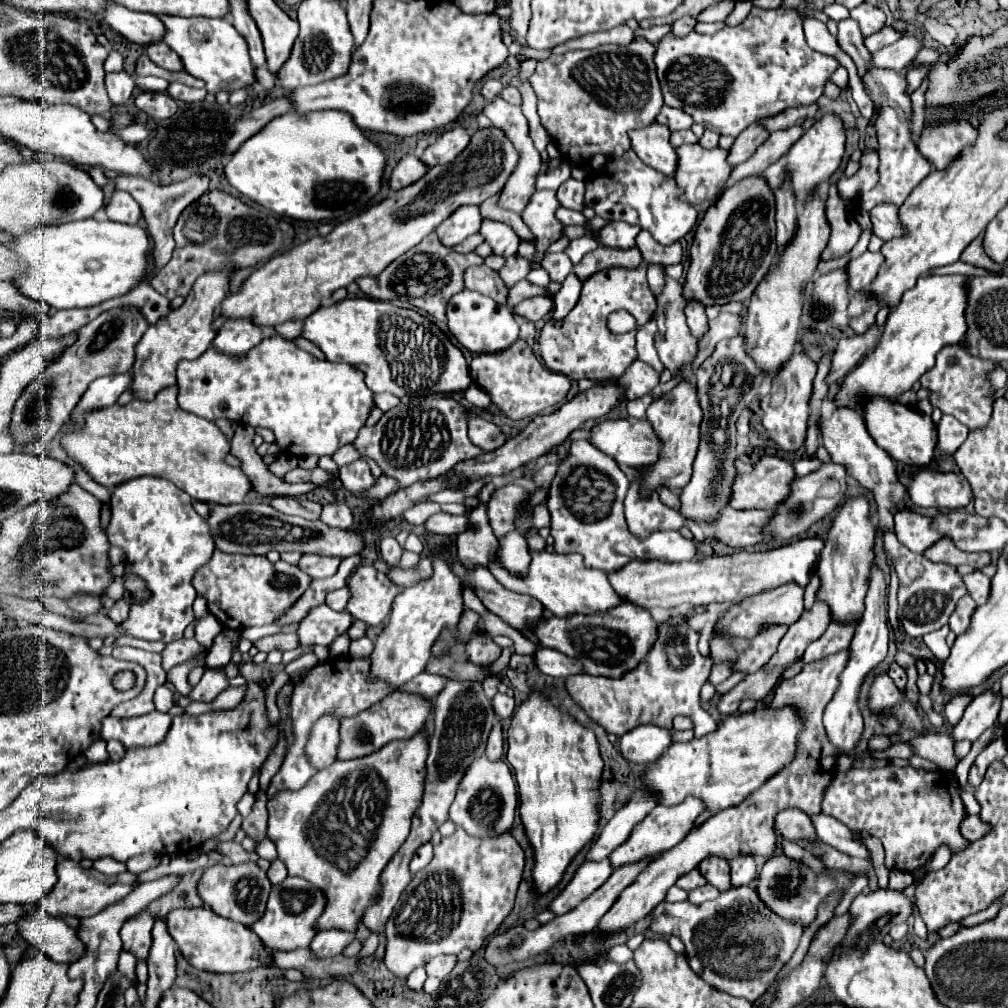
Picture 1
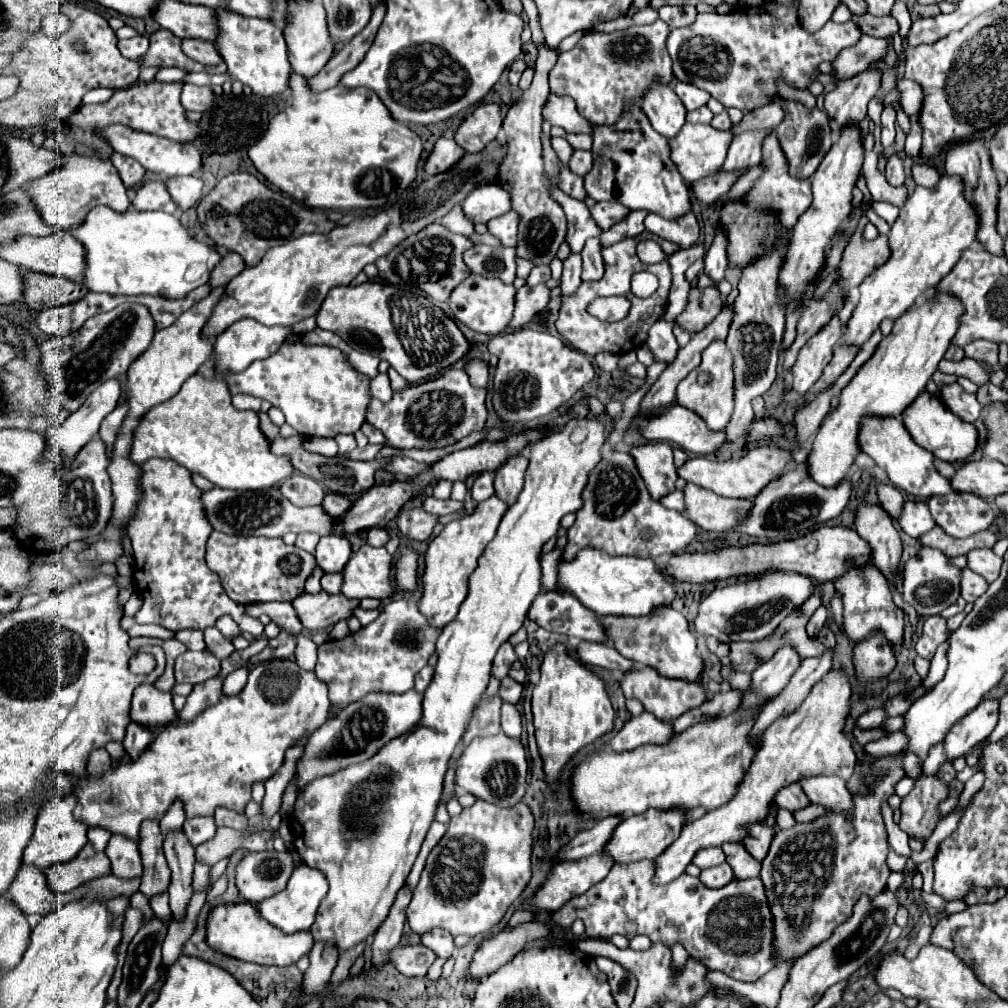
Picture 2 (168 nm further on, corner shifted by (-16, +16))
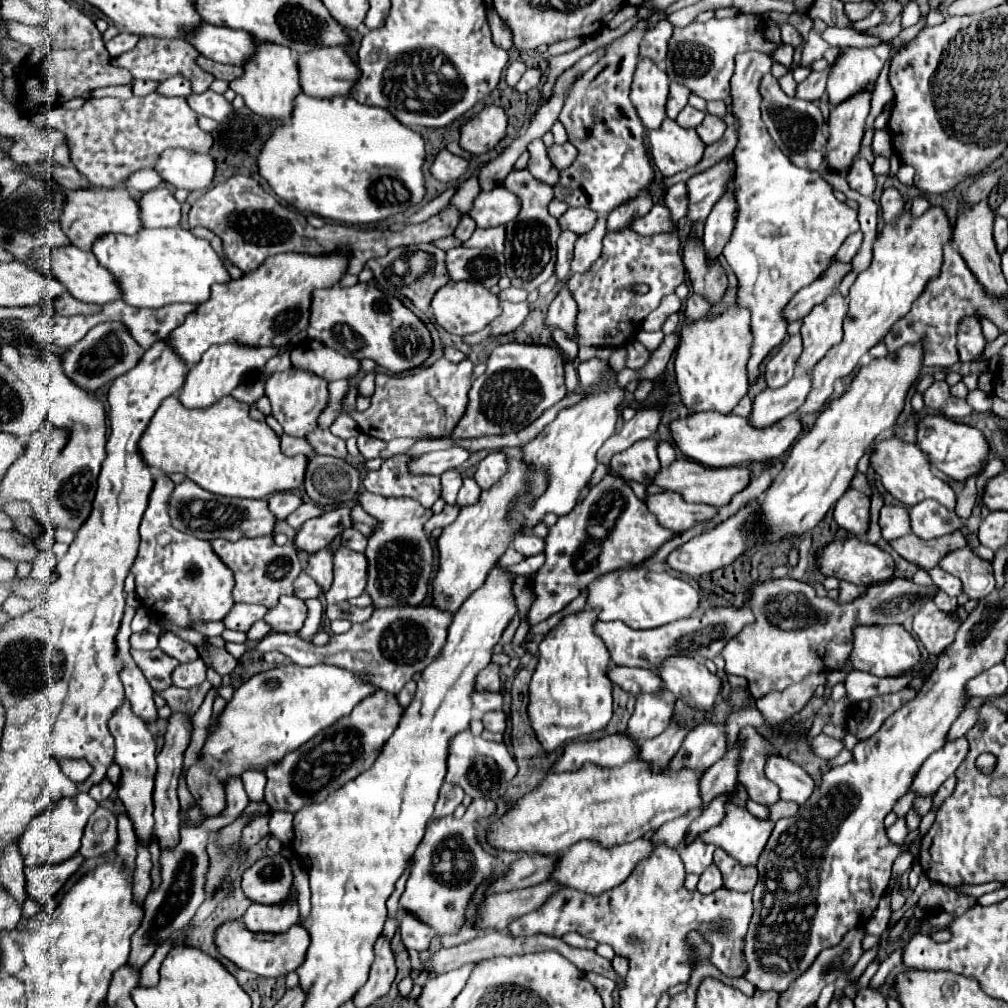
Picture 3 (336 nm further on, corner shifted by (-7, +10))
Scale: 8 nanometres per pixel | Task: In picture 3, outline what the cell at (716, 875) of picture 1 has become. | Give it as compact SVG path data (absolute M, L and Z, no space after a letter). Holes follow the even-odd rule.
M715 850L715 866L723 874L723 886L737 892L751 892L757 882L755 866L741 866L735 858L731 858L725 850Z

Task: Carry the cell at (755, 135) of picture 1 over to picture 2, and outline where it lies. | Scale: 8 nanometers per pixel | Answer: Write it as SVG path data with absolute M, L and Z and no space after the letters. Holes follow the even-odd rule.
M752 130L736 136L728 148L728 158L720 170L734 172L734 170L750 170L758 166L762 156L762 140L766 134L768 130Z

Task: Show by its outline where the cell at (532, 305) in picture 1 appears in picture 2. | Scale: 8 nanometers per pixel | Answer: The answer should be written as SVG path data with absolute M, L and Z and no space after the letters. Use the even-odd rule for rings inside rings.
M538 284L534 288L522 286L516 292L516 308L514 308L514 316L508 326L518 328L518 326L530 322L538 312L542 312L546 308L548 302L550 302L550 290L544 284Z

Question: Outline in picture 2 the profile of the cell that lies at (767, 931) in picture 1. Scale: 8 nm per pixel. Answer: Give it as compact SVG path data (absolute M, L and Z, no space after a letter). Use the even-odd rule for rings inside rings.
M652 860L612 866L602 882L568 900L560 910L550 912L550 924L570 928L574 920L582 920L588 938L646 934L652 942L662 942L668 948L682 944L690 958L702 962L708 970L720 970L744 982L754 982L772 968L770 942L774 928L760 878L732 880L724 888L706 888L698 878L684 872L670 884L658 886L652 884L652 870L656 870Z

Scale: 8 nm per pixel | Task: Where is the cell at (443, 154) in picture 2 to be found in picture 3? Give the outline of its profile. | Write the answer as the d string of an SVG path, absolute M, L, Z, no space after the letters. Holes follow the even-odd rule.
M441 150L435 156L435 162L431 164L431 174L439 182L457 182L463 178L465 170L467 170L467 160L451 154L449 150Z

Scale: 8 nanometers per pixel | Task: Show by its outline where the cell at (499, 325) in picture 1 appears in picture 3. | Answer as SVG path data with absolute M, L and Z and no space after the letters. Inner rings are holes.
M449 282L435 294L431 308L433 308L433 316L435 316L437 324L457 336L475 334L475 332L483 330L483 326L491 324L497 316L501 316L499 296L475 282Z

